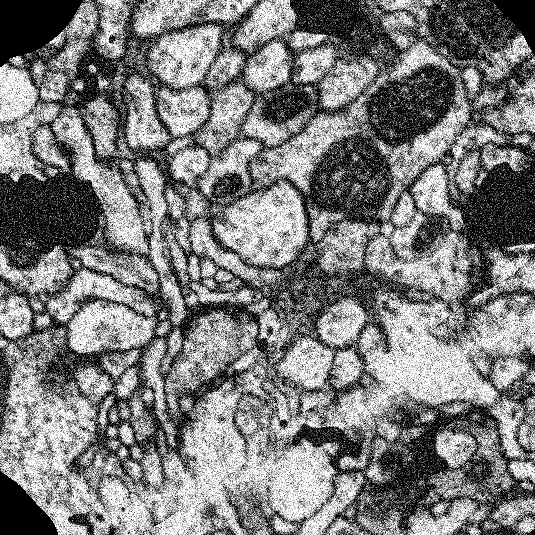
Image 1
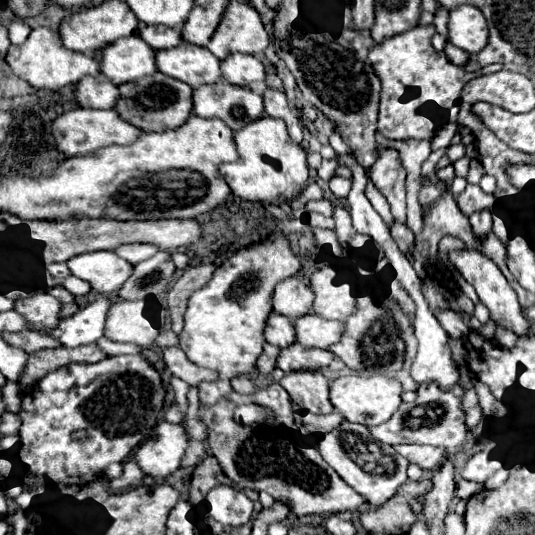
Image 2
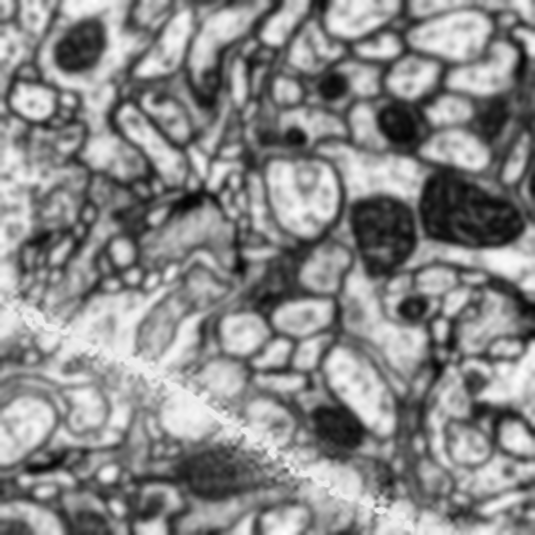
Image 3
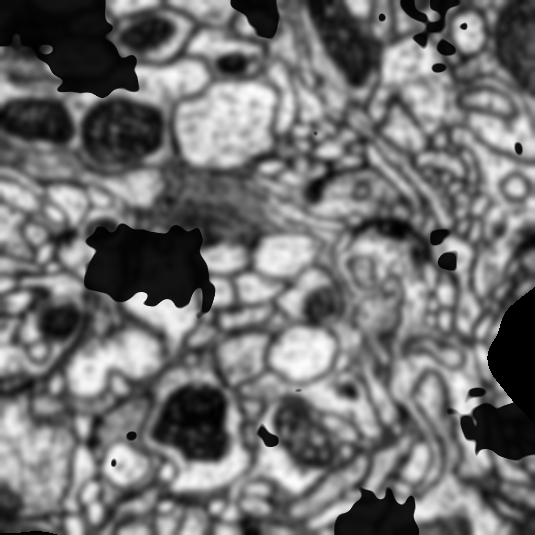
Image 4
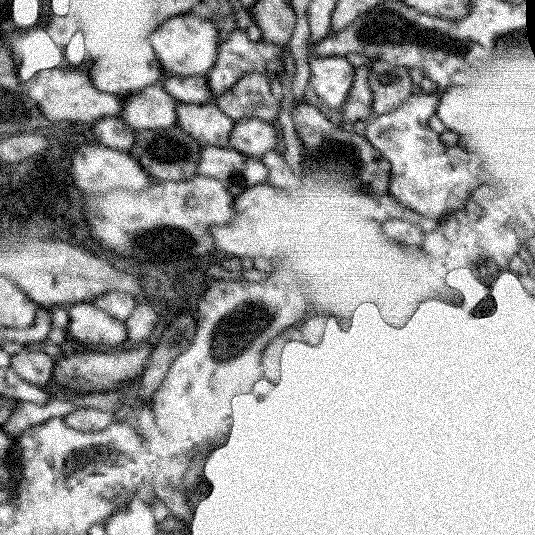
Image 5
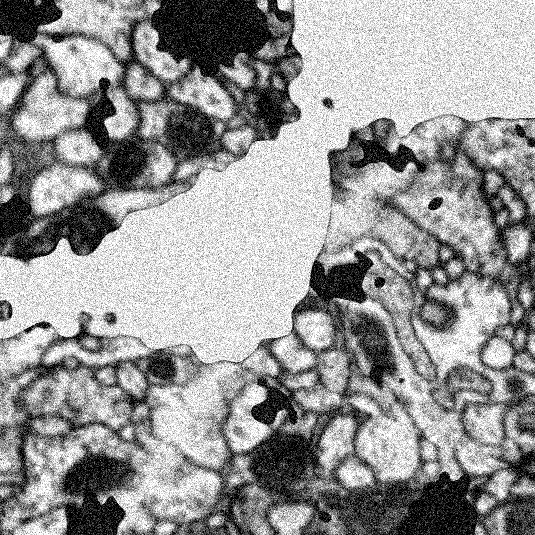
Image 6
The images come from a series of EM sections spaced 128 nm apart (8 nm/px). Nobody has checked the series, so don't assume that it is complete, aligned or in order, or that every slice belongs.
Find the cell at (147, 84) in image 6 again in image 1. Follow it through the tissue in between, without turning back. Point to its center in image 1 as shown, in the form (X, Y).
(228, 67)

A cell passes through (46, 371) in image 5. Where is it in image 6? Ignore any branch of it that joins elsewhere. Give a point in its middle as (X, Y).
(72, 393)

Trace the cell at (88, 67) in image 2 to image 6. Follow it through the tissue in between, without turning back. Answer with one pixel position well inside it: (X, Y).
(40, 112)

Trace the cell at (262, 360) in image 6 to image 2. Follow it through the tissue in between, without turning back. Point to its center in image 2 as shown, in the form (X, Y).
(280, 332)

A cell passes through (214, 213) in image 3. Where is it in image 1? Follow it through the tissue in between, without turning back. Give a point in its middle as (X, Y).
(217, 337)

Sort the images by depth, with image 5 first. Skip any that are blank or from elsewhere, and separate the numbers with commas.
5, 2, 4, 1, 3, 6

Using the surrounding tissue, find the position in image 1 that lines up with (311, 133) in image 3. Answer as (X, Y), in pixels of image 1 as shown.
(244, 168)

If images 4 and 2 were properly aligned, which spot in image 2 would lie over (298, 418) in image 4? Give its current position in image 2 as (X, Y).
(366, 449)

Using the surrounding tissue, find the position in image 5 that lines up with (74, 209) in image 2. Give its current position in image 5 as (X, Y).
(70, 250)

